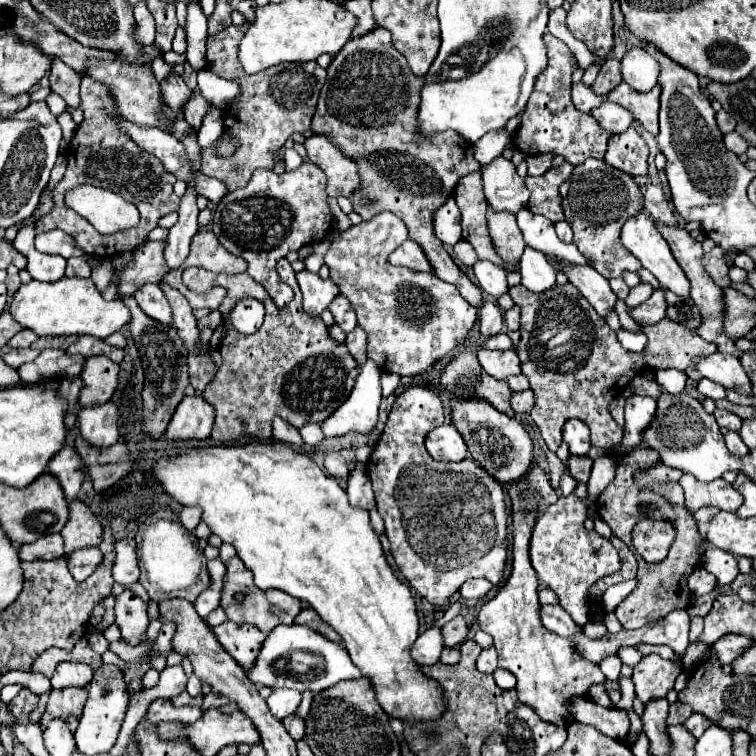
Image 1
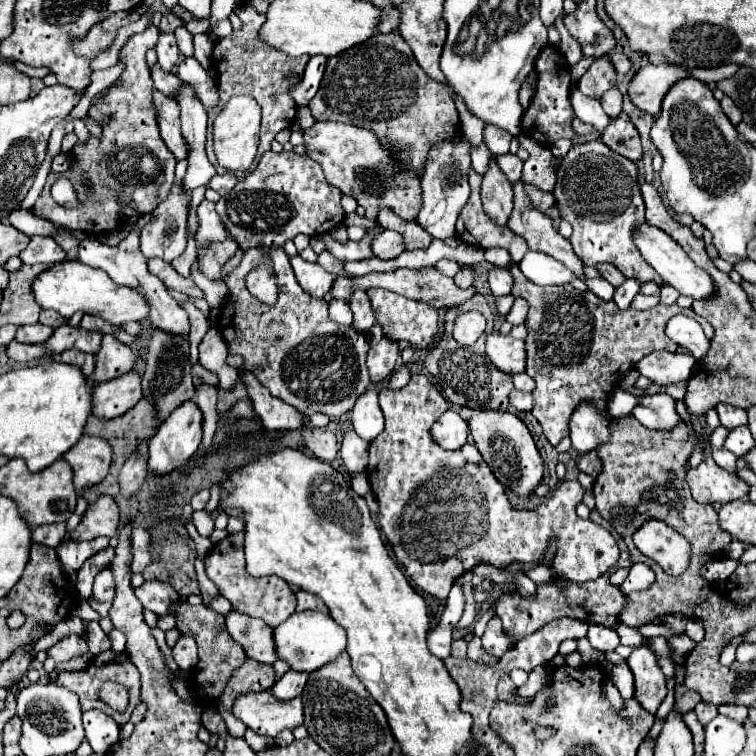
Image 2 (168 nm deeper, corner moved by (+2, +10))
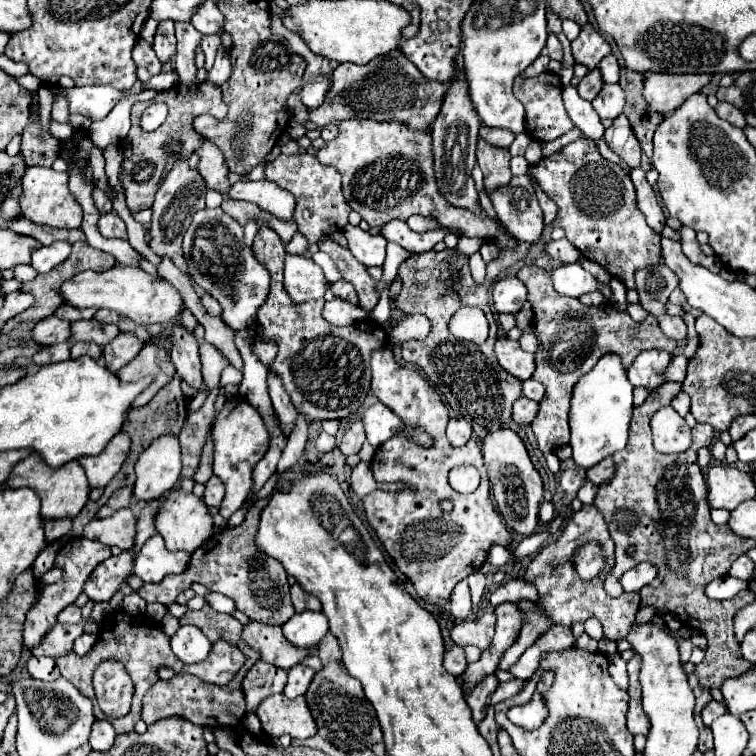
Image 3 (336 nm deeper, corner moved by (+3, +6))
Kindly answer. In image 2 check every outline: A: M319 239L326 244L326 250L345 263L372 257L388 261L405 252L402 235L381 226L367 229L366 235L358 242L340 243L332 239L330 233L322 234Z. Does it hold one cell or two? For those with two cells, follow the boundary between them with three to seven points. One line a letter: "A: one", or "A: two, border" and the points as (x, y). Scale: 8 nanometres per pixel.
A: two, border (382, 228), (370, 240), (370, 251), (373, 256)

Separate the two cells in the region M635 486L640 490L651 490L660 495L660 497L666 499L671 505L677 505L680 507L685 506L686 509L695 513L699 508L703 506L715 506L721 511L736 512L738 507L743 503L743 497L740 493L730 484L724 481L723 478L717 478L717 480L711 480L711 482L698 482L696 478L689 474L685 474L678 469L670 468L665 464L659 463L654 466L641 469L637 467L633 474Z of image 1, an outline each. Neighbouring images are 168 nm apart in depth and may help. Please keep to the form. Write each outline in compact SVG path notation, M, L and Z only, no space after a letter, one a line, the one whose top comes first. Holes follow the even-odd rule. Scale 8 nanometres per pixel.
M659 463L641 469L637 467L633 474L635 486L640 490L651 490L666 499L671 505L683 507L685 497L679 478L683 475L678 469L670 468Z
M683 473L679 483L685 497L684 506L691 513L695 513L703 506L715 506L721 511L736 512L743 503L740 493L721 477L702 483L691 475Z

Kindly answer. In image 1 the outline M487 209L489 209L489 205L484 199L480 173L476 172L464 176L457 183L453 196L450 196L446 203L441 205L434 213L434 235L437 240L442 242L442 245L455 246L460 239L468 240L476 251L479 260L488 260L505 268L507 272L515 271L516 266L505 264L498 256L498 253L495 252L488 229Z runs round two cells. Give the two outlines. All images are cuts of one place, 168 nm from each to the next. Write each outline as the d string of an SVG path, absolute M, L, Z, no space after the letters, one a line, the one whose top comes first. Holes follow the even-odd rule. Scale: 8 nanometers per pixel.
M479 172L464 176L455 187L453 197L461 213L462 239L468 240L479 260L488 260L509 271L516 266L505 264L495 252L490 239L487 214L488 203L484 199Z
M450 196L433 217L434 235L442 245L455 246L462 239L461 213L455 197Z

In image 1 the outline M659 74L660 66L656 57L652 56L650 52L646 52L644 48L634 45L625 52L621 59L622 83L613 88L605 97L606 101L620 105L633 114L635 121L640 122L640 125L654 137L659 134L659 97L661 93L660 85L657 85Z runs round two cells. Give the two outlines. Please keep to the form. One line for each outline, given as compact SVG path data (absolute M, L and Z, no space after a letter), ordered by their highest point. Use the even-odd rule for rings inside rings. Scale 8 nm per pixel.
M634 45L621 59L621 77L637 92L647 93L657 86L660 66L656 57L644 48Z
M622 81L608 93L605 100L628 110L635 121L640 122L640 125L655 137L659 134L660 93L660 85L654 86L647 93L640 93Z

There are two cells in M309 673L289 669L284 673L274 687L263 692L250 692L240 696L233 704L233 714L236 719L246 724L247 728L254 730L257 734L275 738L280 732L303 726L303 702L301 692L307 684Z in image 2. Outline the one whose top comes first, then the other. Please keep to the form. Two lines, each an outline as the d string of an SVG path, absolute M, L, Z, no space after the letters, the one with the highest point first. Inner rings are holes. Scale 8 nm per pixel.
M289 669L284 673L270 692L278 697L278 700L291 700L292 698L301 697L301 692L304 691L307 684L309 673Z
M270 690L243 694L234 702L233 714L247 728L271 738L285 730L294 731L304 722L301 697L278 700Z

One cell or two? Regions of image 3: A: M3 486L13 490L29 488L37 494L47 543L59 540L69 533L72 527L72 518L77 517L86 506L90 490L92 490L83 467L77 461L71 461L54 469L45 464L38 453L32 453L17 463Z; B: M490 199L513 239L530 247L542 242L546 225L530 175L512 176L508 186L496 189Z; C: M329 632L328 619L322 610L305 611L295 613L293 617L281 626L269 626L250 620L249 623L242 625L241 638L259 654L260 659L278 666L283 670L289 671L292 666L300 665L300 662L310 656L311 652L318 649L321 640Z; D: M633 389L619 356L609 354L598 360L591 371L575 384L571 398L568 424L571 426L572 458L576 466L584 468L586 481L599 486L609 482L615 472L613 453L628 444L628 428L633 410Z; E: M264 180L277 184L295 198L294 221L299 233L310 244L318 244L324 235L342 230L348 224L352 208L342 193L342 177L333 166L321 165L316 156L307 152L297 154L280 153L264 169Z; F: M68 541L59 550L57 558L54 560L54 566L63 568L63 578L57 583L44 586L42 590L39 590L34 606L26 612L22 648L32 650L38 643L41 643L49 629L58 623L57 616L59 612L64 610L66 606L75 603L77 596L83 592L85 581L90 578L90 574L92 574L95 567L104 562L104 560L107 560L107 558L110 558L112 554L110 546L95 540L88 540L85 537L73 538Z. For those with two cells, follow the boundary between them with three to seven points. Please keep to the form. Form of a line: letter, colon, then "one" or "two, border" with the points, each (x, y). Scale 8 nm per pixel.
A: two, border (71, 519), (65, 517), (62, 519), (43, 520)
B: one
C: two, border (281, 626), (283, 635), (291, 643), (310, 652)
D: two, border (611, 457), (604, 457), (587, 470)
E: one
F: one

